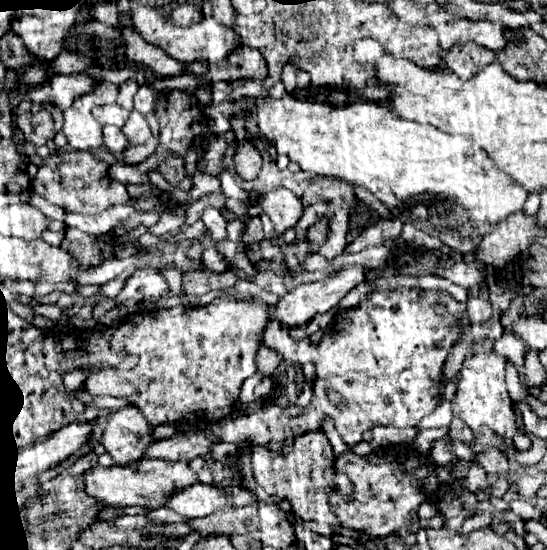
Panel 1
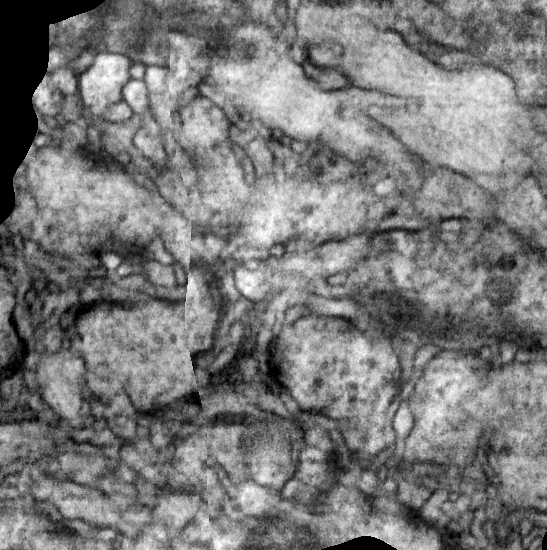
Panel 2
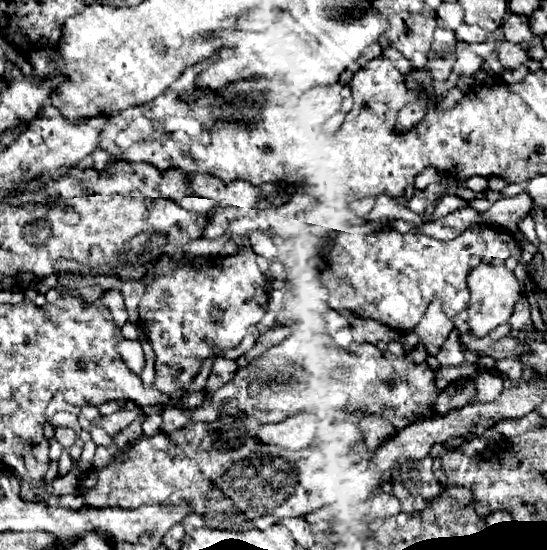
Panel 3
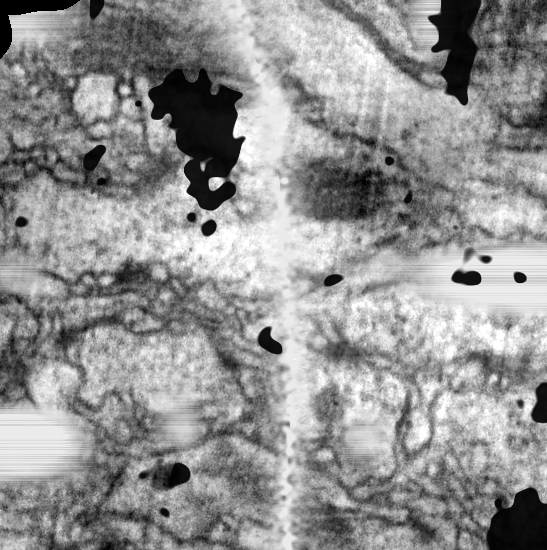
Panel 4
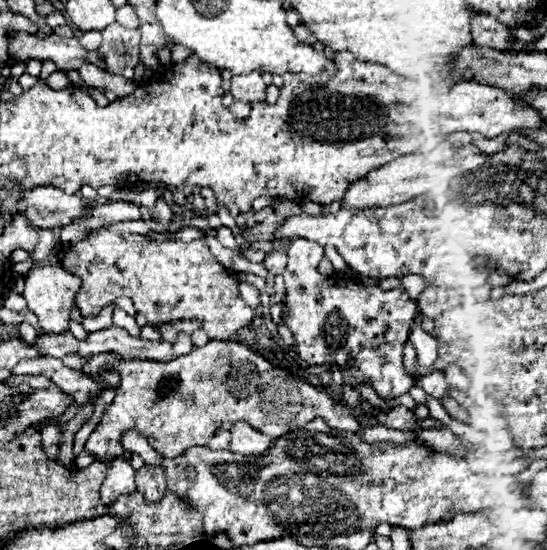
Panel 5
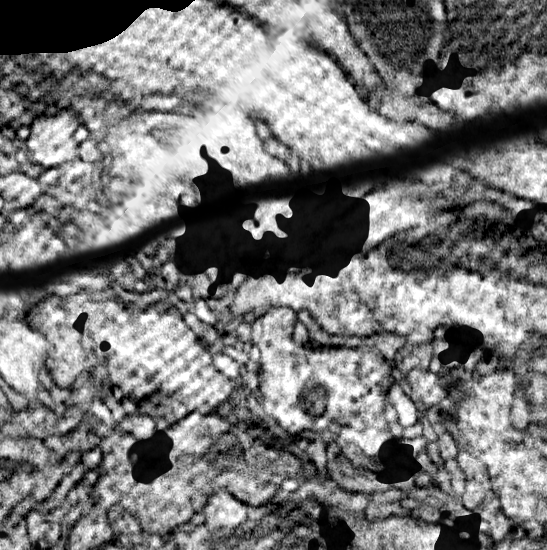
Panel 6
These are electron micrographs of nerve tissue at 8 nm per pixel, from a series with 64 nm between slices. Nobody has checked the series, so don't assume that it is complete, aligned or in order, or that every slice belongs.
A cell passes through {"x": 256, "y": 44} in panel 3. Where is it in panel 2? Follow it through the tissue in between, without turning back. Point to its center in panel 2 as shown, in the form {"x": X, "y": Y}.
{"x": 255, "y": 68}

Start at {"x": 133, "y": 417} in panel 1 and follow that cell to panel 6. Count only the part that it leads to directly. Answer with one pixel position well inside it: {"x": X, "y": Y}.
{"x": 20, "y": 353}

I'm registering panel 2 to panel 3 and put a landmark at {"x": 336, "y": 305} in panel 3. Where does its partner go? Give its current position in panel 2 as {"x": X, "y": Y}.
{"x": 205, "y": 346}

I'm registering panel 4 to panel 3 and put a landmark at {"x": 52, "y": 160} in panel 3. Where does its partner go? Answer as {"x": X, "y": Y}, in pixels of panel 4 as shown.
{"x": 524, "y": 237}

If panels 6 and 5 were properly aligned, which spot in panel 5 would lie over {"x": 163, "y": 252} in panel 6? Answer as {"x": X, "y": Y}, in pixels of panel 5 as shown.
{"x": 194, "y": 183}

